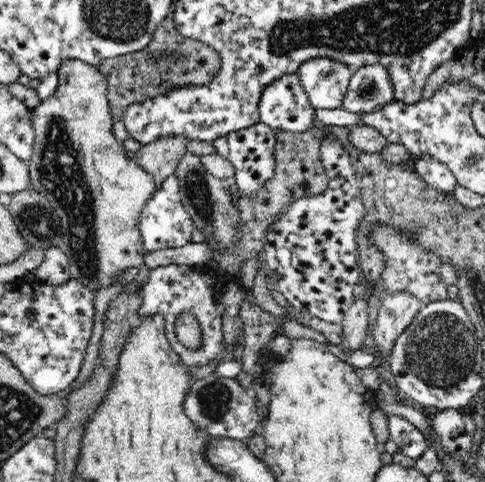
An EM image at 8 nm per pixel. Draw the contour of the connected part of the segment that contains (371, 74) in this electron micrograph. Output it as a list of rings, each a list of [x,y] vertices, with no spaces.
[[[382,64],[364,66],[353,73],[341,108],[354,114],[368,114],[394,102],[394,87]]]

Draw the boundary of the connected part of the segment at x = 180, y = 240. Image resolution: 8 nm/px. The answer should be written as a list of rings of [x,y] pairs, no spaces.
[[[170,175],[162,181],[160,188],[156,188],[152,196],[146,201],[139,216],[139,231],[141,232],[143,247],[146,251],[176,248],[191,242],[191,234],[195,228],[194,221],[185,211],[179,193],[178,177]]]

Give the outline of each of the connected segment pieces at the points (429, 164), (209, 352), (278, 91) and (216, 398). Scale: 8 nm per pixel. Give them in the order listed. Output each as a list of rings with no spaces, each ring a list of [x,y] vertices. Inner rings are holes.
[[[420,155],[418,158],[412,160],[414,170],[416,173],[426,181],[430,187],[442,191],[442,193],[452,193],[457,185],[456,177],[448,167],[436,160],[430,158],[428,155]]]
[[[174,265],[157,267],[151,270],[150,279],[143,287],[143,304],[136,312],[138,322],[145,316],[154,313],[164,315],[168,341],[174,352],[182,358],[182,364],[189,367],[199,367],[208,364],[214,359],[219,359],[223,353],[224,334],[222,333],[223,318],[226,311],[222,305],[224,297],[224,286],[230,282],[238,282],[239,274],[228,275],[218,273],[205,266],[200,265]],[[182,313],[195,314],[200,329],[202,329],[202,346],[199,349],[185,348],[184,344],[178,341],[177,330],[175,330],[176,318]]]
[[[297,73],[280,76],[263,88],[259,100],[259,120],[273,129],[282,129],[288,132],[304,132],[314,126],[315,108],[311,105],[309,98],[303,91]]]
[[[212,373],[191,383],[183,406],[194,425],[206,429],[212,438],[226,437],[246,441],[255,434],[254,430],[262,420],[257,412],[256,401],[254,393],[244,388],[236,379]]]

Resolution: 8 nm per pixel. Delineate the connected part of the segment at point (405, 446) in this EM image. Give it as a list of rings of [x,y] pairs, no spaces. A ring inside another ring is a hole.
[[[388,415],[389,438],[402,454],[416,460],[427,447],[423,434],[409,421],[400,416]]]

